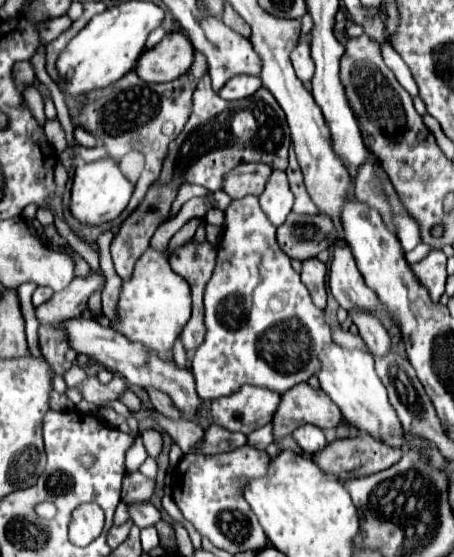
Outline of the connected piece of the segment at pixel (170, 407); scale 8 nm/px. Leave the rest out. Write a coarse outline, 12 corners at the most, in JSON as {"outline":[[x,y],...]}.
{"outline":[[146,388],[154,408],[170,420],[182,420],[182,410],[166,392]]}

